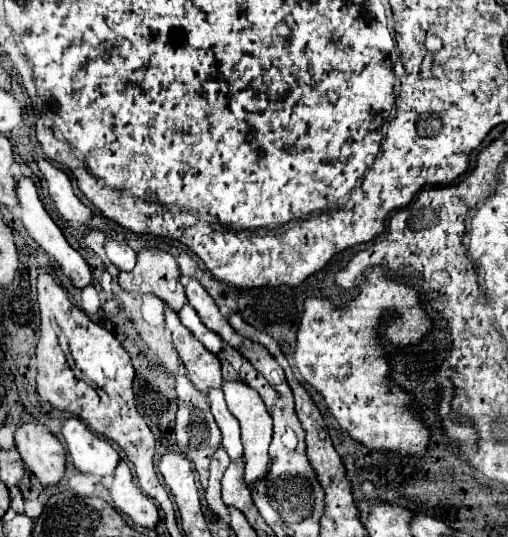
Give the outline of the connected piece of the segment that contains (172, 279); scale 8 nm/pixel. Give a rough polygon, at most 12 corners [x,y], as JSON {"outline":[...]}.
{"outline":[[148,248],[120,272],[132,294],[154,294],[174,312],[186,304],[178,264]]}

